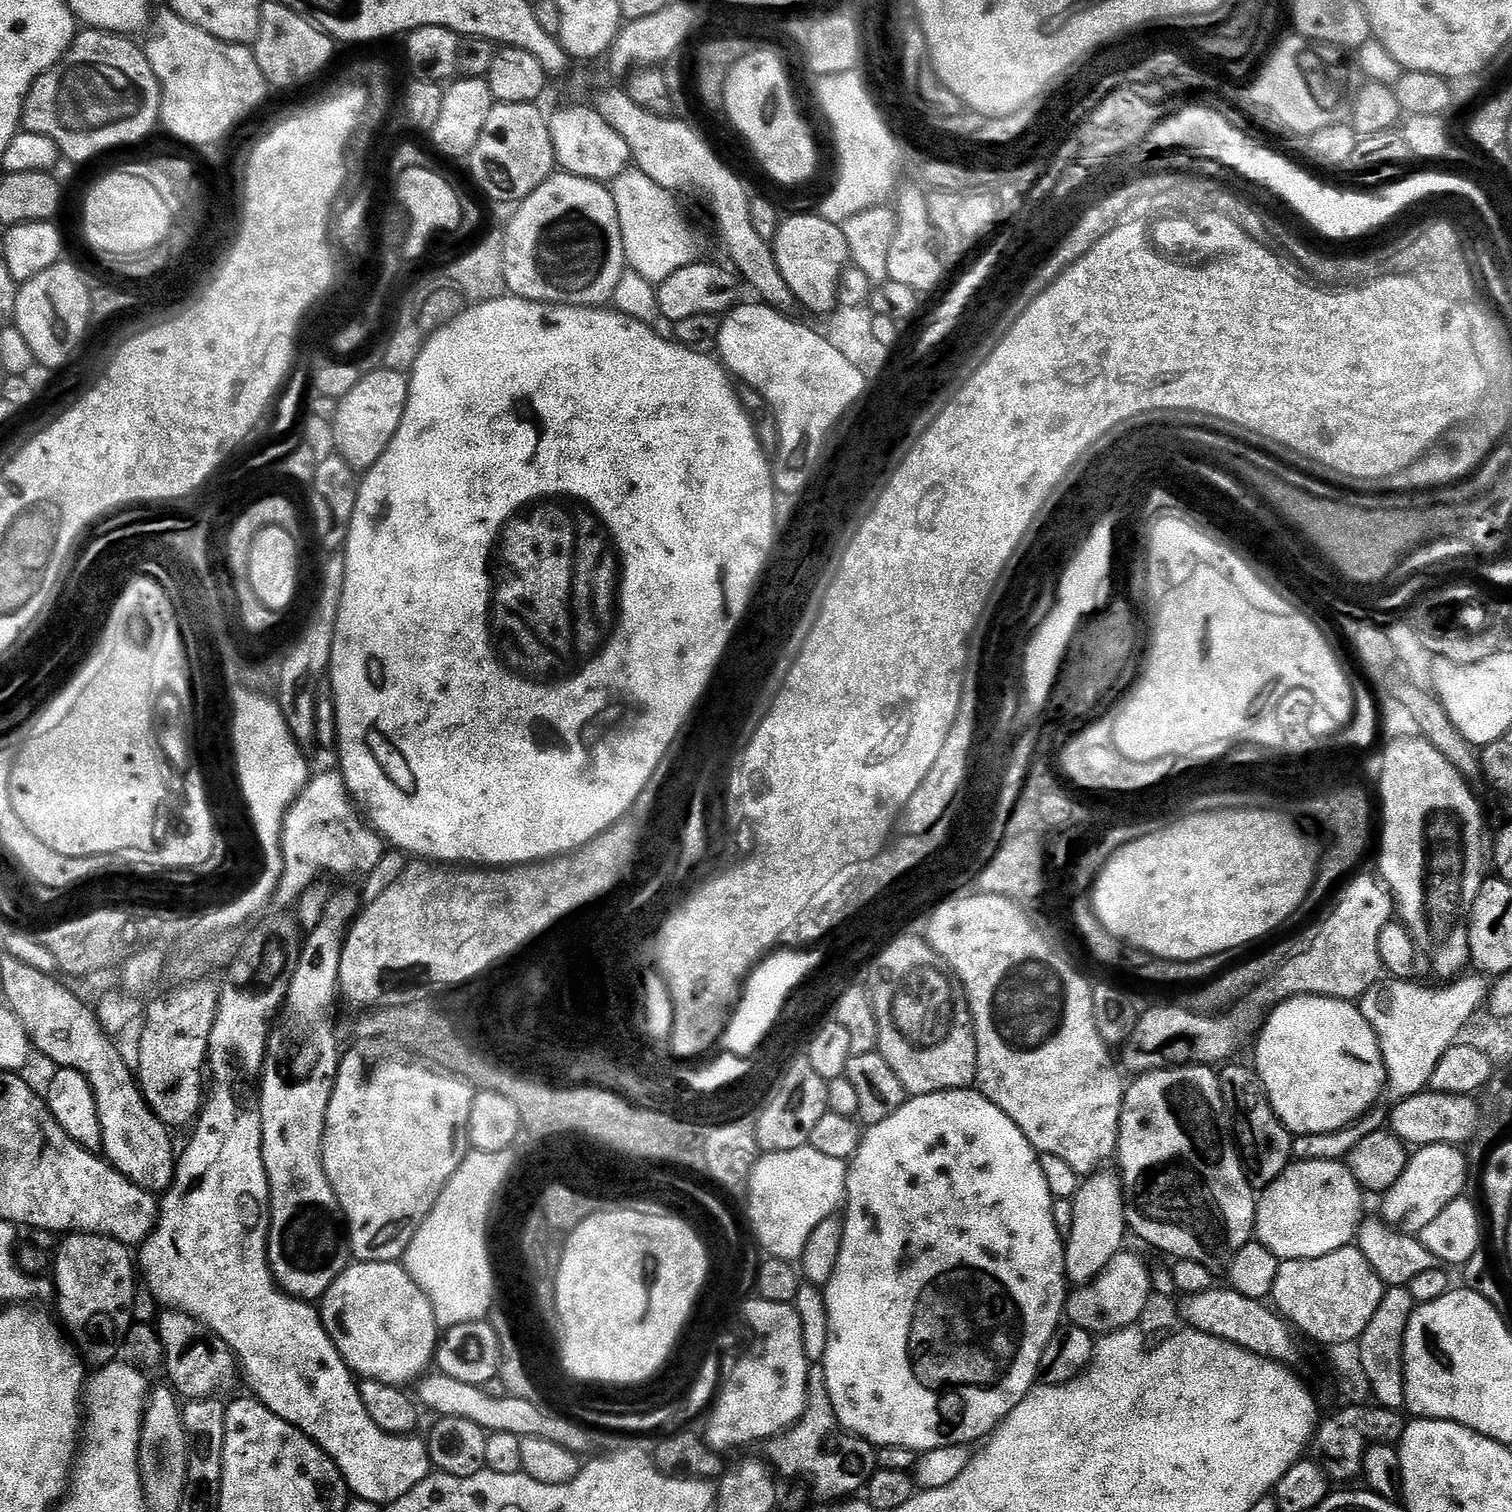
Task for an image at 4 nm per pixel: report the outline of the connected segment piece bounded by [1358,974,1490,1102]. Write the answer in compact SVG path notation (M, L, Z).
M1471 975L1453 979L1445 983L1445 988L1427 988L1415 984L1417 981L1412 978L1381 978L1360 997L1359 1010L1376 1032L1382 1050L1388 1075L1387 1099L1399 1102L1425 1091L1438 1058L1461 1039L1473 1019L1471 1016L1485 1005L1490 995L1489 981Z

